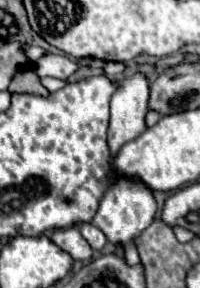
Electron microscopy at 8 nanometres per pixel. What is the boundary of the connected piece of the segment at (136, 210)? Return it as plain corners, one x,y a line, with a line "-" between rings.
116,179
114,187
110,187
104,193
100,207
90,223
96,225
112,245
126,247
130,241
136,241
136,237
140,237
140,233
154,221
154,215
156,215
156,201
148,187
132,179

